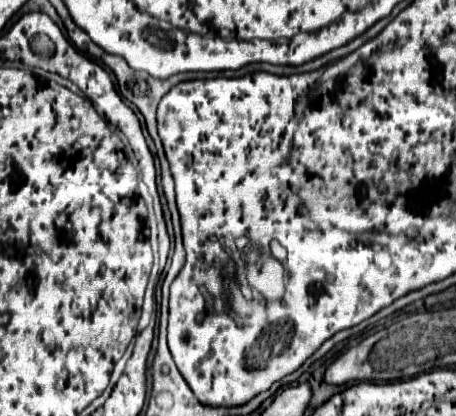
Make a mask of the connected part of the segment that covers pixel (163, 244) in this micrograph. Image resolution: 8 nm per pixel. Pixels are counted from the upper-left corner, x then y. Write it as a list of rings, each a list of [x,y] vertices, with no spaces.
[[[162,218],[162,220],[160,220],[160,221],[161,222],[159,222],[159,224],[158,224],[158,252],[157,252],[157,256],[158,256],[160,267],[161,267],[161,269],[163,269],[166,265],[166,262],[167,262],[171,242],[170,242],[170,237],[168,235],[167,229],[166,229],[166,224],[165,224],[164,218]]]

